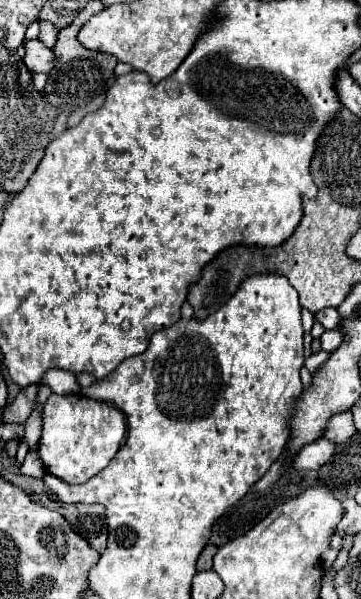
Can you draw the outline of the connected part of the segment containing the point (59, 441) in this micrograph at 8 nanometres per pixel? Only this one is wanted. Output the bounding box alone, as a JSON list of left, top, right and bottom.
[40,393,126,485]

